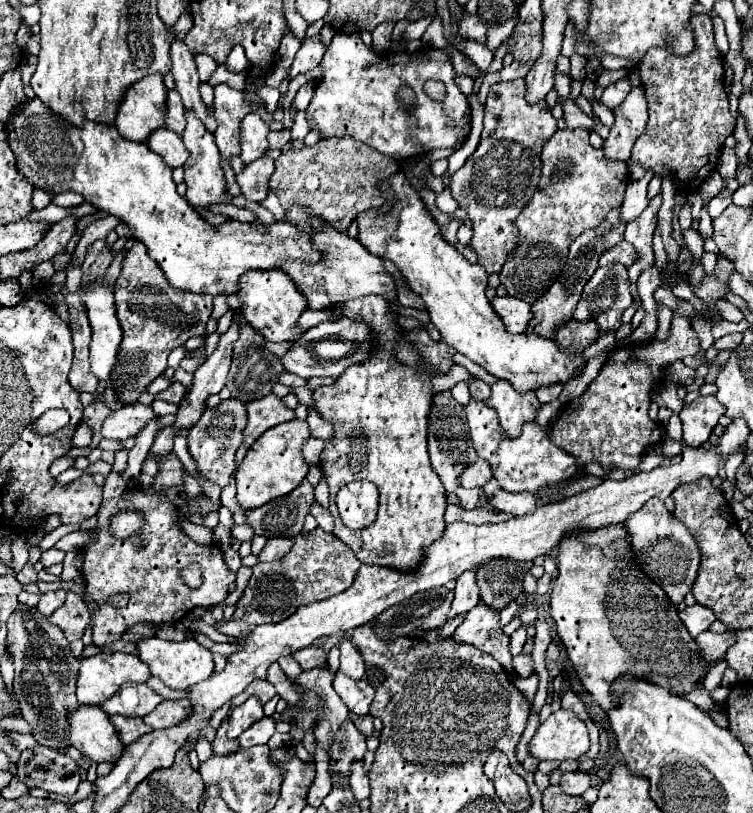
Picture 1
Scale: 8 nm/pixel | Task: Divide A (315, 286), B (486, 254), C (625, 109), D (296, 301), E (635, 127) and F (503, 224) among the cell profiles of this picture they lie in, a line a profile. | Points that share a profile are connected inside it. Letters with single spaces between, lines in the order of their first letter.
A
B F
C E
D

